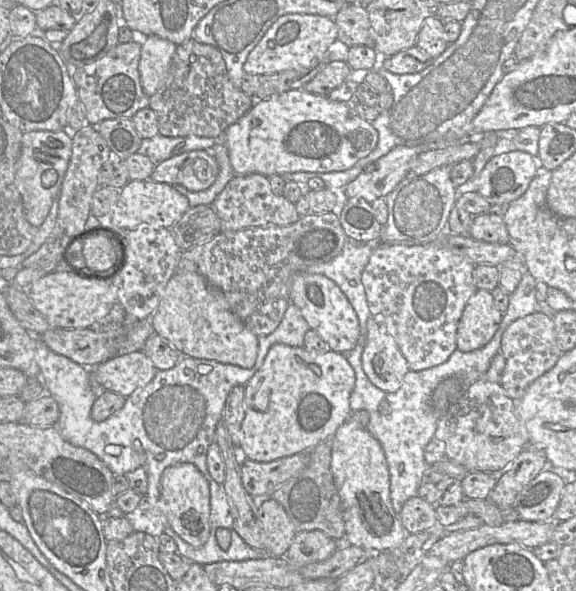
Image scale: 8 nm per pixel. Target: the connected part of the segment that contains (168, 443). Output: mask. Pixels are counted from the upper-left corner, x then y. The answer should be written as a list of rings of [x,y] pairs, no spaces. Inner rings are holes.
[[[289,303],[278,327],[269,335],[258,337],[258,353],[251,368],[224,364],[214,360],[182,357],[171,369],[158,370],[150,383],[125,398],[124,406],[102,422],[91,418],[91,408],[96,399],[88,369],[50,350],[39,338],[34,338],[36,362],[40,370],[41,383],[47,394],[58,404],[60,417],[55,428],[62,437],[74,446],[84,448],[100,458],[114,475],[124,476],[128,472],[143,467],[148,477],[148,490],[145,497],[148,509],[122,512],[113,506],[108,517],[124,517],[130,521],[134,531],[145,532],[153,537],[162,533],[170,536],[177,544],[183,558],[192,563],[207,565],[220,561],[245,561],[266,558],[260,550],[244,542],[233,527],[227,496],[222,485],[214,481],[206,464],[207,450],[215,441],[217,424],[222,420],[227,396],[235,386],[244,386],[262,366],[270,347],[276,343],[292,347],[303,347],[305,333],[310,329],[300,310]],[[134,440],[139,440],[142,452],[134,449]],[[181,463],[191,463],[205,477],[210,491],[210,535],[207,542],[195,548],[173,531],[165,514],[159,507],[160,481],[164,470]],[[220,528],[230,532],[231,543],[227,550],[219,547],[216,531]]]

